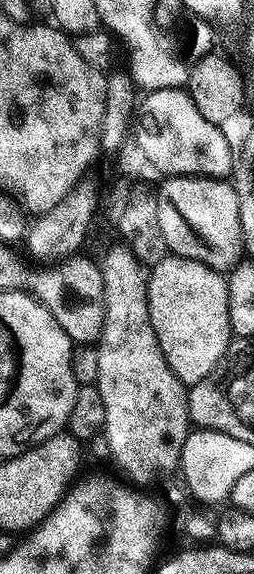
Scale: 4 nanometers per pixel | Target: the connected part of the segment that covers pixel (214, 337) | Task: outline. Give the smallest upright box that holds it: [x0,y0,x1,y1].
[147,254,233,384]

